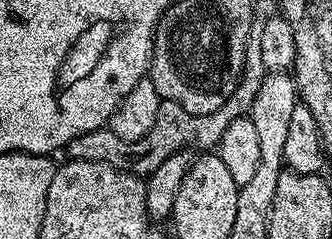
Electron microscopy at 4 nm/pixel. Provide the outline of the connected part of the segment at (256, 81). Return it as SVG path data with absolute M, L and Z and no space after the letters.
M252 35L248 39L242 77L238 81L236 91L228 95L224 107L208 115L192 115L176 103L161 100L156 121L142 139L125 142L124 139L118 138L109 127L103 127L96 131L88 131L88 135L80 135L80 139L72 139L68 147L69 156L80 161L103 161L112 167L122 169L125 173L132 173L136 177L145 179L152 171L156 171L156 167L160 167L160 163L164 163L164 159L168 159L168 155L176 155L183 151L213 150L220 143L229 124L249 114L252 103L256 99L256 91L260 91L260 83L266 78L267 72L264 59L260 55L260 39L257 35Z

